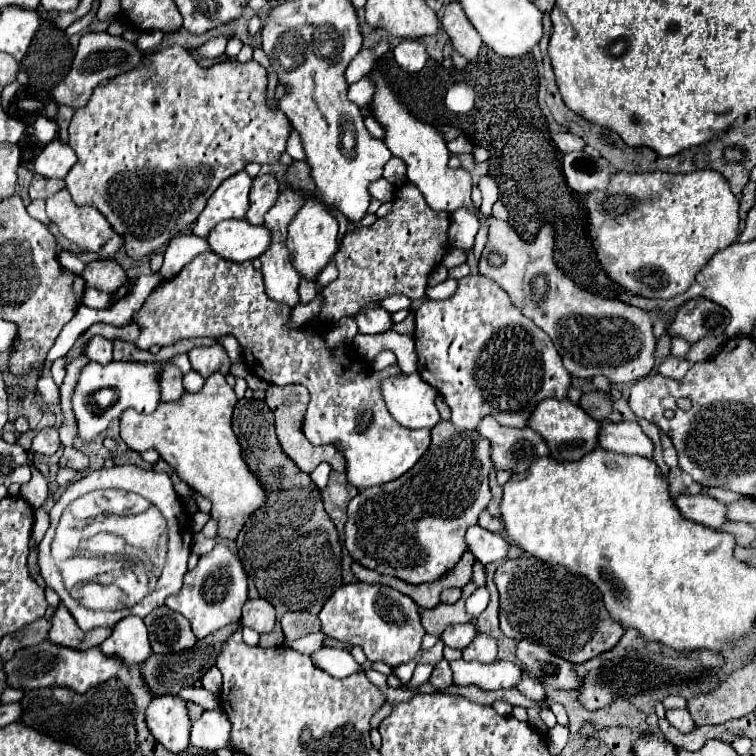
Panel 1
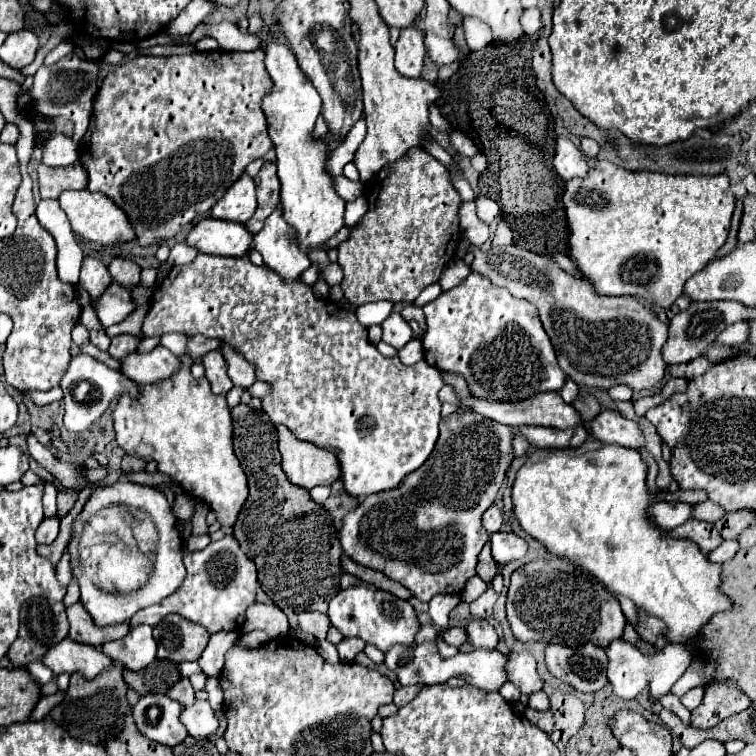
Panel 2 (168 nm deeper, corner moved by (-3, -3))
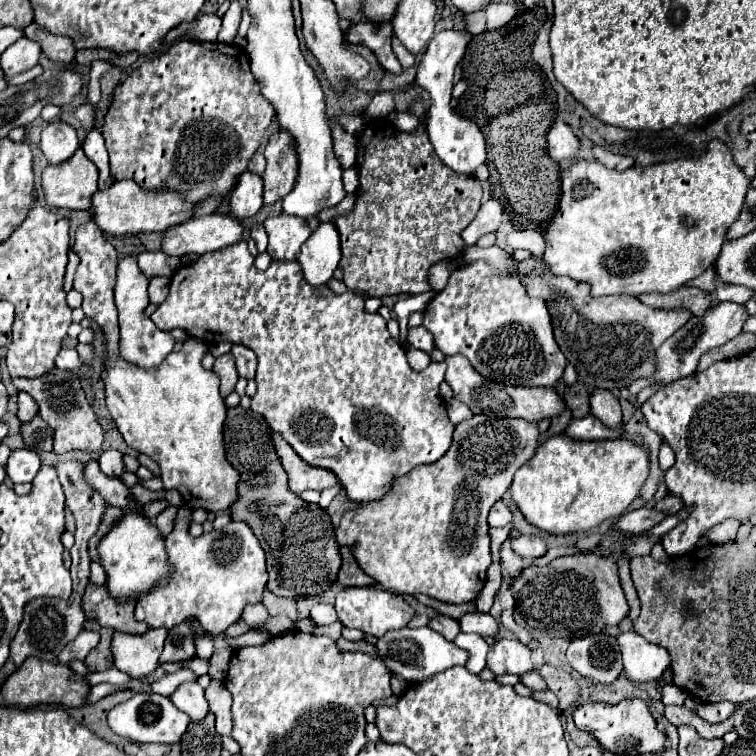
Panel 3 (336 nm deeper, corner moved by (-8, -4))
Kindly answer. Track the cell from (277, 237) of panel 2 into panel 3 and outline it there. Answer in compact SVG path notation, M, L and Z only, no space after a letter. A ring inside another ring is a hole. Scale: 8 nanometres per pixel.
M269 216L263 226L269 236L267 254L273 260L295 260L303 242L311 236L311 228L299 216Z

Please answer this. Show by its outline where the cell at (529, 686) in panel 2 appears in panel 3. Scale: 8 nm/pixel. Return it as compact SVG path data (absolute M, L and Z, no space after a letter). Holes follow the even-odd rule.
M495 640L487 654L487 668L493 674L523 674L533 670L531 650L519 640Z

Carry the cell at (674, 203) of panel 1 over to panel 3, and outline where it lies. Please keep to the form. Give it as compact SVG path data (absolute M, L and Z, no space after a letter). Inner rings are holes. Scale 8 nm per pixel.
M711 140L707 144L707 152L697 158L681 158L673 162L661 162L655 166L635 166L625 172L609 170L599 160L583 160L577 158L563 174L561 174L561 198L559 198L559 212L549 222L543 238L545 238L545 252L541 256L543 264L551 270L551 274L567 274L573 280L591 284L591 296L613 296L613 294L643 294L643 292L659 292L669 294L677 288L681 288L687 280L703 274L719 256L719 250L725 242L727 228L737 220L745 194L751 188L751 178L745 176L745 172L735 164L731 150L721 140Z

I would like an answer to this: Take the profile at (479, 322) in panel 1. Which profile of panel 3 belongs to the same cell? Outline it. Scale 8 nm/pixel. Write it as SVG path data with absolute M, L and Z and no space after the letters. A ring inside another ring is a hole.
M485 260L465 264L451 272L447 286L435 294L435 300L425 308L423 326L435 336L439 350L445 356L463 354L473 368L487 378L499 378L503 384L515 386L555 386L565 370L565 356L553 338L551 314L545 300L527 296L523 284L513 278L503 278L497 268Z

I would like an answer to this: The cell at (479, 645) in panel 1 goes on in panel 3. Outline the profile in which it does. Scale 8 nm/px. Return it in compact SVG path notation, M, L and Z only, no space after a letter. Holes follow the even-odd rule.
M467 612L459 618L459 626L463 632L475 632L481 636L495 636L499 626L497 620L491 614L483 614L483 612Z

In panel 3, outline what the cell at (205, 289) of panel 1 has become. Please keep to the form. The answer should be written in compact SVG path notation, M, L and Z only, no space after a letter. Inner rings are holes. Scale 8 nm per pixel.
M235 242L229 248L221 248L215 252L207 252L203 254L195 264L183 266L173 278L171 278L171 288L169 288L169 296L167 300L157 308L157 312L153 312L153 322L159 330L173 330L173 328L181 328L185 330L189 336L199 338L203 342L209 344L217 344L217 342L233 342L233 344L243 344L247 348L251 348L257 354L257 394L251 398L251 410L259 412L271 430L279 432L287 444L309 464L309 466L317 466L317 468L327 468L331 470L337 480L341 482L343 490L347 492L349 500L355 502L371 502L371 500L379 500L383 498L391 484L409 474L415 466L419 464L431 464L437 462L451 446L453 442L453 430L455 424L451 424L451 420L447 418L447 410L445 410L445 402L439 396L439 384L445 378L445 370L447 364L445 362L431 362L423 372L415 372L407 358L405 358L405 350L403 346L391 338L385 320L379 314L365 314L363 312L363 296L347 290L343 294L335 294L331 292L327 286L311 286L307 284L307 280L303 278L301 272L301 264L297 260L271 260L267 270L257 270L255 268L255 258L249 254L247 250L247 242Z

